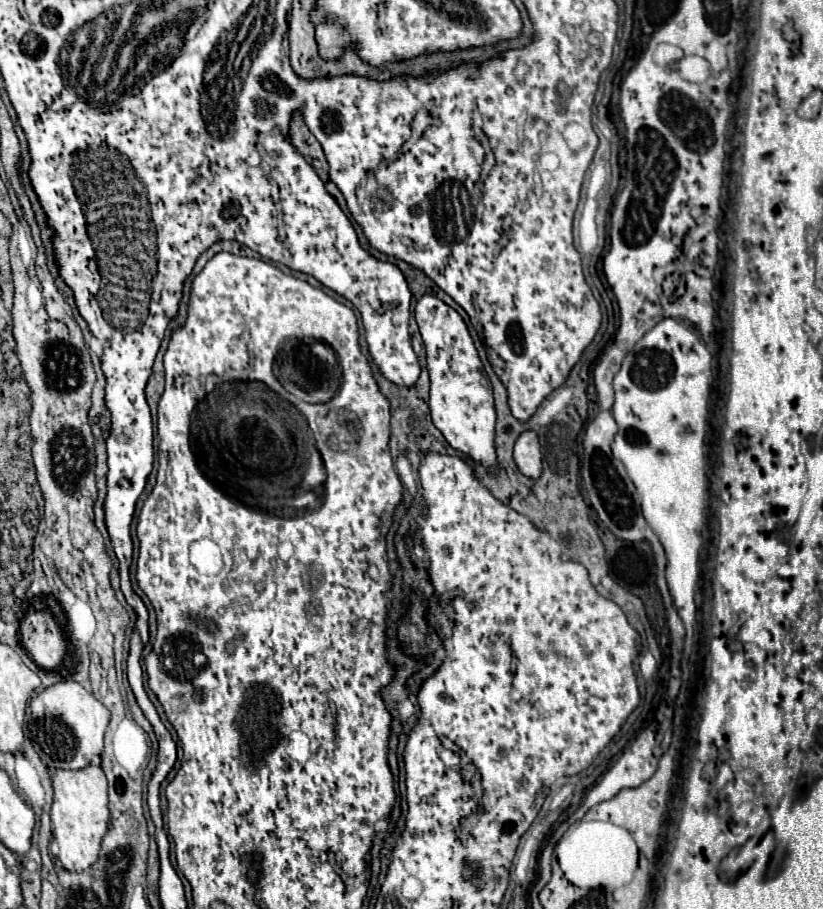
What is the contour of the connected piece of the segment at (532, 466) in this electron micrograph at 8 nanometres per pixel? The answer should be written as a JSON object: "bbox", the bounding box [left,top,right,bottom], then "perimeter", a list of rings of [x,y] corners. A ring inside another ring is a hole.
{"bbox":[514,432,542,480],"perimeter":[[[524,432],[516,440],[514,462],[526,478],[538,480],[542,476],[542,456],[540,456],[540,444],[536,432]]]}

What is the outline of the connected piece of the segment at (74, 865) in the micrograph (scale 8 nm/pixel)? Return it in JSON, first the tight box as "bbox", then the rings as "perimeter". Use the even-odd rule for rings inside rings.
{"bbox":[52,764,108,870],"perimeter":[[[88,764],[80,770],[56,770],[52,774],[54,802],[52,802],[52,836],[58,842],[58,860],[66,870],[88,870],[100,852],[102,836],[108,830],[108,784],[100,766]]]}

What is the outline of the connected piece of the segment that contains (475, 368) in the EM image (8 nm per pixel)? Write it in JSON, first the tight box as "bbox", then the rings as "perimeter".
{"bbox":[414,294,498,472],"perimeter":[[[424,294],[414,308],[414,318],[418,322],[428,356],[430,372],[428,404],[434,426],[442,432],[442,436],[454,450],[482,464],[486,470],[496,472],[498,470],[498,460],[494,452],[496,412],[492,386],[462,316],[454,308],[446,306],[440,298]]]}

